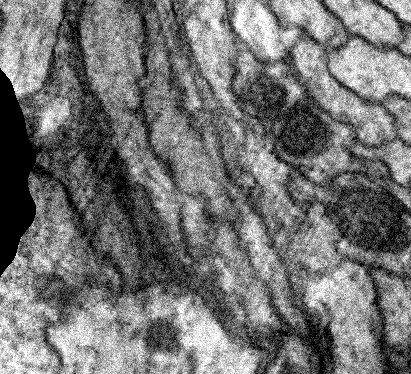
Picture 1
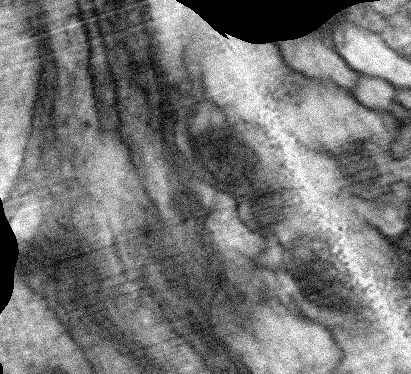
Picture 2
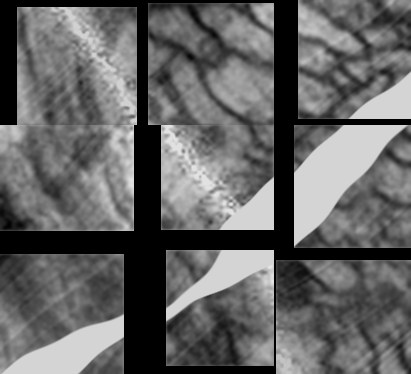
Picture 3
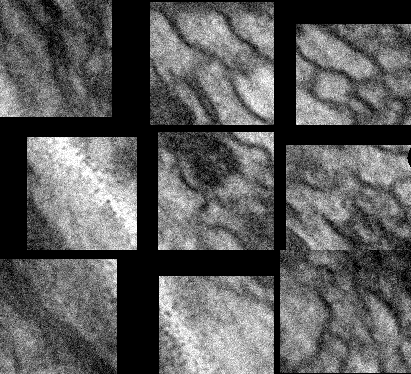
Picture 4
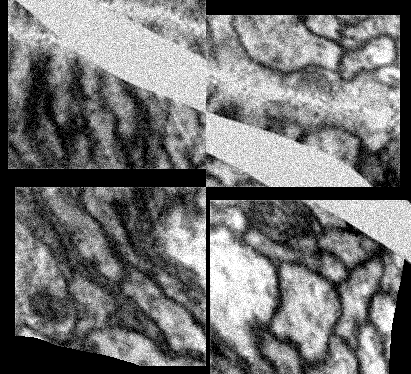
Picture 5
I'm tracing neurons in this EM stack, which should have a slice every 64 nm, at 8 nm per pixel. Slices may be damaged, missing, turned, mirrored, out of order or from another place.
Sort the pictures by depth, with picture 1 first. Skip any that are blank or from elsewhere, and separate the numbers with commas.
1, 3, 4, 2, 5

